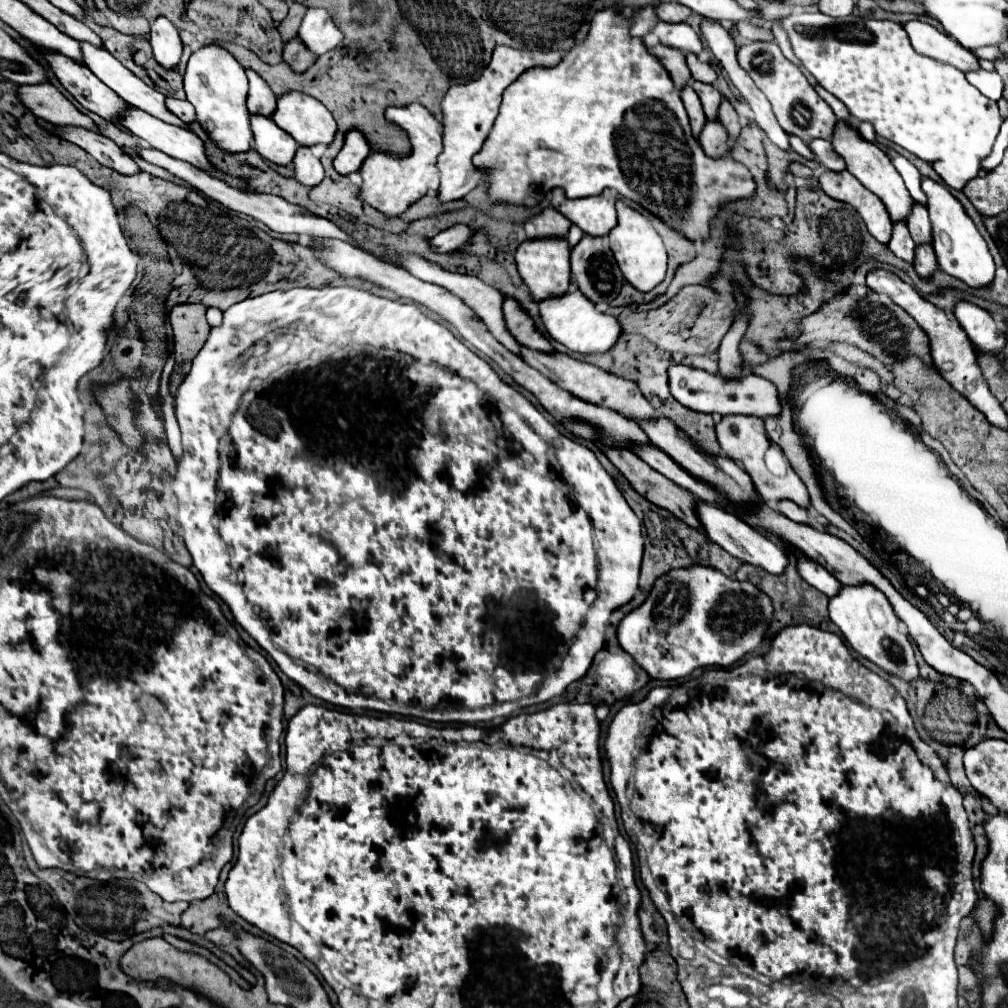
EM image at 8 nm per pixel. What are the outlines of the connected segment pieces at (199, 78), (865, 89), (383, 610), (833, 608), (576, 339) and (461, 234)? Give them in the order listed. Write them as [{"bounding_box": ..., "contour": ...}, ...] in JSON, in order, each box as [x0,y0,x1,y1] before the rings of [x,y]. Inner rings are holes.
[{"bounding_box":[184,43,252,153],"contour":[[[210,43],[192,51],[186,73],[184,73],[186,99],[196,107],[198,123],[208,129],[210,137],[228,153],[246,151],[252,147],[250,113],[246,109],[248,79],[238,59],[222,45]]]},{"bounding_box":[772,13,1002,189],"contour":[[[824,13],[788,15],[774,19],[772,23],[788,33],[794,55],[800,59],[804,69],[812,73],[828,93],[838,97],[852,117],[872,123],[876,135],[904,147],[922,161],[933,163],[936,173],[952,189],[962,189],[970,179],[978,177],[982,161],[990,155],[1002,125],[998,105],[970,85],[966,75],[956,71],[956,67],[944,67],[942,63],[918,55],[902,25],[894,21],[870,21],[856,15],[836,19]]]},{"bounding_box":[174,277,644,719],"contour":[[[337,277],[335,282],[331,286],[324,286],[320,288],[306,288],[306,287],[295,287],[292,289],[288,289],[288,291],[272,291],[272,293],[264,293],[264,295],[258,295],[258,297],[252,297],[252,299],[244,299],[244,301],[240,301],[240,303],[236,303],[236,305],[232,305],[232,307],[228,307],[226,311],[224,311],[224,321],[222,321],[222,325],[218,325],[218,327],[212,327],[212,331],[210,331],[210,335],[208,335],[208,341],[204,343],[204,347],[200,349],[200,353],[194,357],[194,361],[192,361],[192,369],[190,369],[190,373],[184,377],[184,381],[180,383],[180,387],[178,387],[178,391],[176,391],[176,395],[174,395],[174,401],[176,401],[176,419],[178,419],[178,425],[180,425],[180,431],[182,431],[182,447],[184,447],[184,455],[182,455],[182,461],[178,463],[178,473],[176,473],[176,477],[174,477],[174,493],[176,493],[176,497],[178,497],[178,505],[180,505],[180,517],[178,517],[178,521],[180,521],[180,525],[182,525],[182,531],[184,531],[184,541],[186,541],[186,547],[188,547],[188,551],[190,551],[190,555],[192,555],[192,559],[194,559],[194,565],[196,565],[196,569],[200,569],[200,573],[202,573],[202,577],[204,577],[204,583],[210,587],[210,591],[214,591],[226,605],[228,605],[228,609],[232,611],[232,617],[234,617],[234,621],[238,623],[238,625],[242,625],[242,629],[276,661],[276,665],[282,669],[282,673],[284,675],[288,675],[292,681],[296,681],[298,685],[302,685],[306,691],[310,691],[314,697],[318,697],[318,699],[322,699],[322,701],[326,701],[326,703],[330,703],[330,705],[336,705],[336,707],[344,707],[344,709],[364,709],[364,711],[380,711],[380,713],[398,713],[398,715],[406,715],[406,717],[418,717],[418,719],[422,719],[422,713],[426,713],[426,709],[434,709],[434,707],[438,707],[438,705],[446,705],[446,703],[452,703],[452,705],[460,705],[460,707],[468,707],[468,709],[472,709],[472,711],[478,711],[478,709],[488,709],[488,707],[492,707],[492,709],[488,709],[488,711],[494,711],[494,707],[496,705],[502,705],[504,701],[520,701],[520,697],[526,697],[526,695],[530,695],[532,691],[534,691],[534,695],[532,695],[532,705],[534,703],[542,703],[542,701],[548,701],[548,699],[552,699],[552,697],[556,697],[556,695],[560,695],[572,681],[576,681],[576,679],[580,679],[586,671],[588,671],[588,667],[590,667],[590,663],[592,663],[592,659],[594,659],[594,655],[596,655],[596,651],[604,645],[604,627],[608,625],[608,617],[610,617],[610,611],[612,609],[616,609],[616,607],[620,607],[620,605],[624,605],[624,603],[628,603],[632,597],[634,597],[634,593],[636,593],[636,589],[638,589],[638,573],[640,573],[640,561],[642,561],[642,545],[644,545],[644,541],[642,541],[642,533],[640,533],[640,519],[634,515],[634,511],[628,507],[628,503],[626,503],[626,499],[622,497],[622,493],[620,493],[620,489],[616,487],[616,483],[614,483],[614,479],[606,473],[606,469],[600,465],[600,461],[596,459],[596,455],[588,449],[588,447],[584,447],[584,445],[580,445],[580,443],[576,443],[576,441],[572,441],[572,439],[568,439],[566,435],[562,435],[550,421],[546,421],[538,411],[536,411],[536,407],[524,397],[520,392],[516,391],[516,389],[512,389],[508,383],[504,383],[500,377],[498,377],[498,373],[484,361],[484,359],[480,359],[476,353],[472,353],[460,339],[456,339],[454,335],[452,335],[452,331],[448,329],[448,327],[444,327],[442,323],[438,323],[438,321],[434,321],[434,319],[430,319],[430,317],[426,317],[426,315],[422,315],[420,313],[420,309],[414,305],[414,303],[400,303],[400,301],[392,301],[392,299],[384,299],[384,297],[379,297],[378,295],[372,295],[368,291],[364,289],[358,289],[358,287],[349,287],[346,283],[340,283],[340,279],[344,279],[342,277]],[[316,317],[316,323],[318,323],[318,329],[320,327],[324,327],[324,331],[326,333],[320,333],[320,337],[324,337],[326,335],[326,345],[330,345],[330,347],[326,347],[326,349],[322,349],[322,351],[314,351],[314,353],[310,353],[310,357],[306,357],[306,359],[302,359],[302,361],[298,361],[298,363],[286,363],[286,365],[282,365],[280,369],[276,369],[274,373],[270,373],[268,377],[264,377],[264,379],[260,379],[260,377],[256,377],[256,375],[260,375],[260,371],[264,371],[264,367],[268,367],[268,359],[256,359],[256,355],[268,355],[268,343],[272,343],[272,335],[284,335],[284,331],[292,331],[292,323],[300,323],[300,319],[314,319]],[[242,355],[242,363],[244,363],[244,371],[240,371],[240,367],[236,367],[238,365],[238,357]],[[596,545],[610,545],[610,553],[606,553],[606,559],[604,561],[612,561],[612,571],[614,571],[614,583],[610,581],[610,585],[614,585],[616,589],[600,589],[600,593],[598,593],[598,597],[596,597],[596,575],[598,575],[598,565],[596,565],[596,559],[600,559],[598,555],[596,555]],[[622,561],[626,561],[626,585],[620,581],[618,583],[618,567],[622,567]],[[232,569],[236,571],[236,575],[238,575],[238,581],[242,581],[242,589],[244,589],[244,593],[240,591],[240,583],[236,583],[236,579],[234,579],[234,573],[232,573]]]},{"bounding_box":[828,583,918,681],"contour":[[[872,583],[842,585],[840,591],[834,597],[830,597],[828,611],[830,611],[830,619],[838,625],[846,641],[862,657],[870,659],[884,671],[894,673],[906,681],[912,681],[918,677],[918,665],[916,665],[908,635],[900,633],[900,619],[896,617],[886,595],[882,595],[882,591],[876,589]]]},{"bounding_box":[538,289,622,353],"contour":[[[578,289],[568,291],[564,295],[546,297],[538,303],[538,307],[540,307],[540,315],[542,315],[542,321],[544,321],[550,337],[554,337],[562,345],[566,345],[572,353],[604,353],[604,351],[608,351],[608,347],[612,347],[612,343],[616,343],[616,339],[622,331],[622,327],[618,325],[618,321],[612,315],[600,313],[594,307],[594,303],[590,299],[584,299],[582,291],[578,291]]]},{"bounding_box":[432,225,474,253],"contour":[[[452,225],[444,231],[440,231],[440,235],[432,237],[432,249],[436,249],[438,253],[448,253],[448,251],[456,251],[462,245],[466,245],[470,239],[474,237],[474,231],[468,225]]]}]

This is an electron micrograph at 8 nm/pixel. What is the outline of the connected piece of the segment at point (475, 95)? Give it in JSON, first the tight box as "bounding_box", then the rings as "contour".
{"bounding_box":[438,45,560,201],"contour":[[[508,45],[494,47],[492,51],[492,61],[488,67],[482,71],[478,79],[472,79],[468,83],[458,83],[448,89],[448,93],[442,99],[442,113],[444,113],[444,151],[438,157],[438,169],[442,173],[440,179],[440,189],[438,197],[440,201],[454,201],[462,199],[466,193],[470,193],[482,179],[484,173],[482,169],[474,167],[472,157],[480,151],[484,139],[488,137],[494,119],[500,111],[502,103],[502,93],[508,85],[512,85],[522,71],[538,65],[554,65],[560,61],[560,53],[556,49],[512,49]]]}

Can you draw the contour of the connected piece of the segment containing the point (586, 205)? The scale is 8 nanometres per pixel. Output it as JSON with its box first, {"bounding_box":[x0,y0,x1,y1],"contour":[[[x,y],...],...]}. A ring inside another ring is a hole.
{"bounding_box":[550,189,616,235],"contour":[[[552,189],[550,205],[562,211],[572,223],[576,223],[588,235],[608,235],[608,231],[616,225],[616,209],[614,209],[614,193],[612,189],[604,189],[604,193],[596,197],[568,199],[564,189]]]}

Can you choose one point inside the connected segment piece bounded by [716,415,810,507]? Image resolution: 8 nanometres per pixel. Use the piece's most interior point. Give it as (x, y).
(743, 438)

